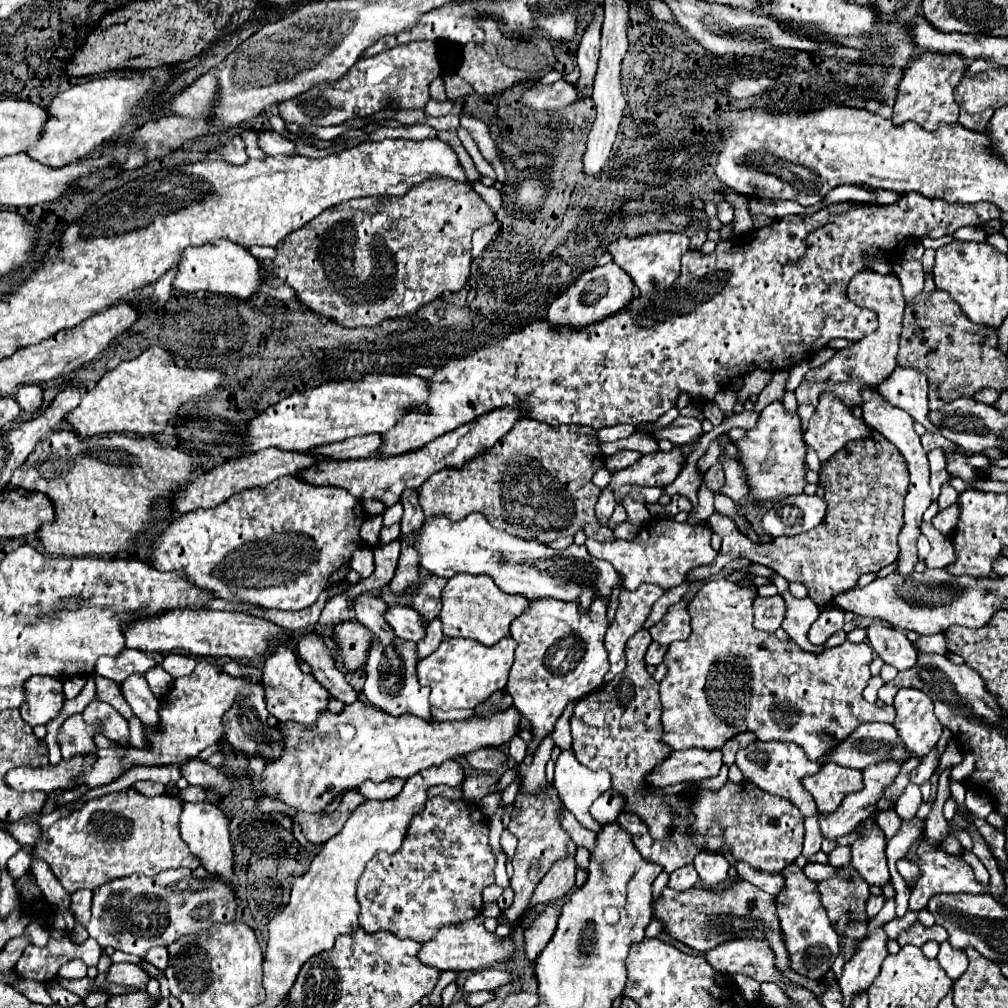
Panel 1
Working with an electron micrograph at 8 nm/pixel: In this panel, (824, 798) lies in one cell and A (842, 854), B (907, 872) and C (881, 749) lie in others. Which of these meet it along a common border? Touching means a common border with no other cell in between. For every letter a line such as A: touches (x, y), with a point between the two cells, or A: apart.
A: apart
B: apart
C: touches (844, 765)

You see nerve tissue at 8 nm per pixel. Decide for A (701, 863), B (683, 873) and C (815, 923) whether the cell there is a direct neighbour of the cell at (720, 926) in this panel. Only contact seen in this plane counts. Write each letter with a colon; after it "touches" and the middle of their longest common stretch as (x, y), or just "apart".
A: touches (710, 888)
B: touches (682, 891)
C: touches (785, 947)

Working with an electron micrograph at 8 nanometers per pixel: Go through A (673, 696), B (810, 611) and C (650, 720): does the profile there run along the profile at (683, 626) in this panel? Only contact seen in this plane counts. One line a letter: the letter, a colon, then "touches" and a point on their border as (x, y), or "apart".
A: touches (690, 628)
B: apart
C: touches (650, 635)

